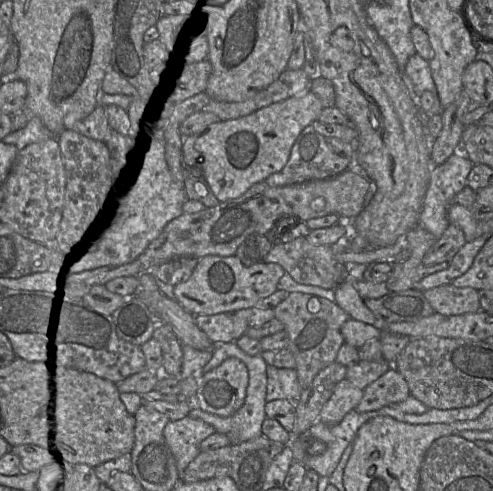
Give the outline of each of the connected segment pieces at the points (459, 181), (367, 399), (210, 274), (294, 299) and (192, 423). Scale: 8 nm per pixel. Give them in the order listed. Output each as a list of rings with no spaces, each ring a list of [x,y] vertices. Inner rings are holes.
[[[460,151],[440,165],[432,164],[418,225],[432,233],[436,239],[448,227],[448,210],[455,196],[467,186],[467,177],[472,167],[473,163]]]
[[[393,367],[364,389],[363,397],[354,409],[360,413],[379,410],[407,399],[410,390],[405,378]]]
[[[209,255],[198,259],[196,268],[190,278],[183,283],[174,286],[174,299],[192,315],[216,315],[224,312],[239,311],[257,307],[265,298],[278,290],[278,283],[285,270],[277,263],[265,263],[256,261],[251,266],[245,266],[236,256],[222,257]]]
[[[299,292],[288,297],[274,309],[275,319],[281,321],[289,335],[288,349],[293,354],[298,381],[303,390],[310,387],[315,376],[326,366],[336,361],[337,353],[345,342],[341,326],[350,316],[335,302]]]
[[[189,416],[182,420],[169,421],[163,434],[180,475],[199,455],[200,443],[215,432],[214,427],[203,420]]]

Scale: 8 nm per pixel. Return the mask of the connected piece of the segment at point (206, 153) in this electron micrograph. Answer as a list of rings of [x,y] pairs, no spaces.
[[[309,90],[249,115],[212,123],[183,139],[183,162],[188,166],[200,163],[206,184],[219,202],[236,199],[254,184],[265,181],[271,174],[283,169],[298,135],[306,126],[318,120],[322,109],[320,99]]]

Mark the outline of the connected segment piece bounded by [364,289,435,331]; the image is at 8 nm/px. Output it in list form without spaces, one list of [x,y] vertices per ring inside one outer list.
[[[418,289],[390,292],[377,299],[364,299],[364,303],[376,317],[376,328],[381,331],[390,323],[416,321],[435,313]]]

